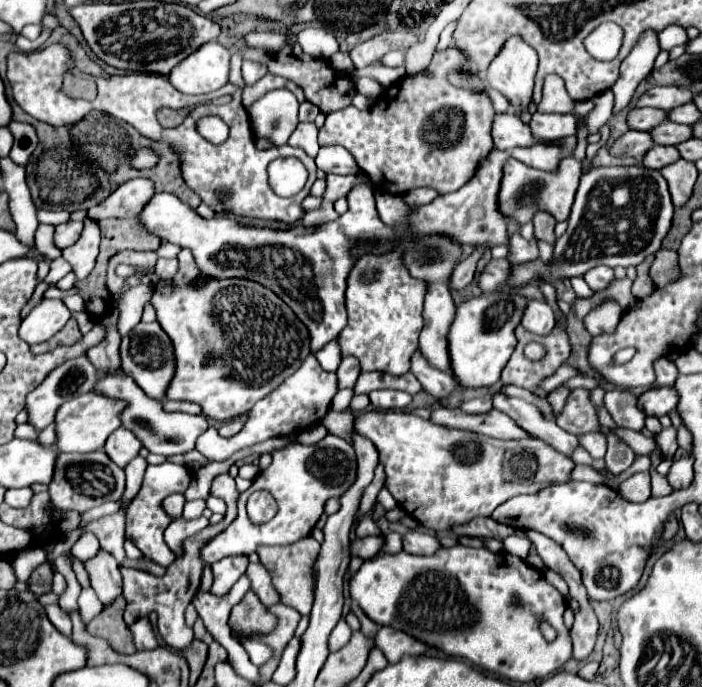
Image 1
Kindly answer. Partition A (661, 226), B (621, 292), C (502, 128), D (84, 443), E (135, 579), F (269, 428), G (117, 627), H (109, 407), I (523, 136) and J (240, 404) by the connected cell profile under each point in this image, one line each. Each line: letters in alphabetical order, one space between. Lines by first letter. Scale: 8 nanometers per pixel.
A
B
C I
D H
E
F
G
J

